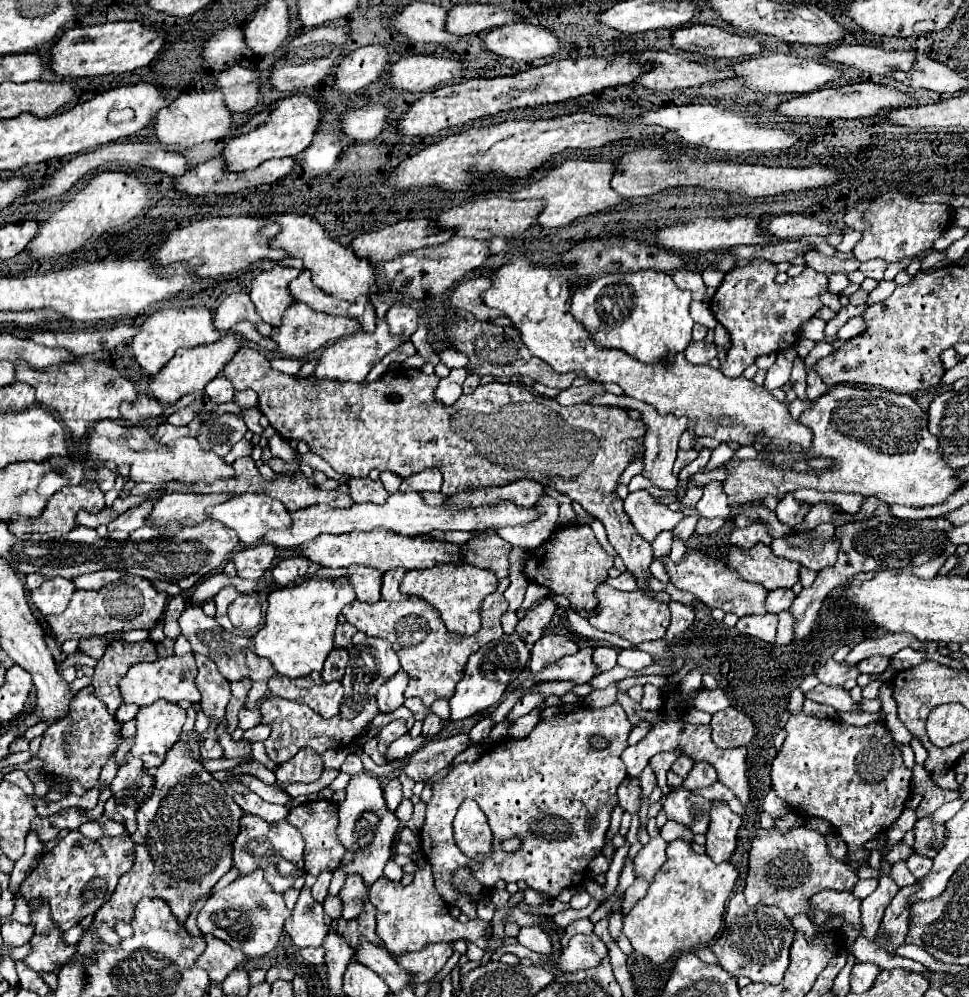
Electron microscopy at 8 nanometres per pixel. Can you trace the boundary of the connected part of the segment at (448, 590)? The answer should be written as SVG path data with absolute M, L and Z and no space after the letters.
M437 564L433 568L423 568L423 570L409 570L405 572L401 580L401 592L403 594L413 594L429 604L433 604L449 632L459 632L465 636L477 634L481 628L481 604L483 598L491 592L497 590L497 576L489 568L477 568L473 564Z

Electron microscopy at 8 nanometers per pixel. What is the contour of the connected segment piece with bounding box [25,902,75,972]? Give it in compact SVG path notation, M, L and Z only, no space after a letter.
M37 902L33 908L31 924L35 926L35 934L31 938L31 954L25 958L25 962L35 972L55 972L73 958L75 946L67 946L61 940L61 932L53 926L49 908L45 904Z

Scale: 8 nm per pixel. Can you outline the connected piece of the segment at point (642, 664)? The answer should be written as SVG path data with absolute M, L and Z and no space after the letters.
M622 649L618 653L617 664L633 671L639 671L654 664L650 654L638 649Z

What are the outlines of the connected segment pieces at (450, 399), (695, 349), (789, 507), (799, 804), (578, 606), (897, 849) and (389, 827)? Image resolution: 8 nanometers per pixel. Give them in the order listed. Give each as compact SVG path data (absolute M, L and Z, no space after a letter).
M451 368L451 374L447 378L443 378L435 390L435 396L439 402L443 404L453 404L455 400L459 400L459 396L463 394L463 382L467 378L467 370L459 370L459 368Z
M691 342L683 354L693 364L707 364L711 358L717 356L717 348L713 342Z
M785 494L785 498L781 498L775 514L777 518L787 524L787 526L797 526L803 522L805 514L809 512L811 504L803 504L801 500L797 500L793 494Z
M799 712L789 718L785 730L787 738L771 766L771 788L791 806L795 814L803 818L817 816L831 822L837 834L845 840L849 858L853 862L867 860L869 850L865 848L865 844L877 834L885 832L899 818L899 814L903 812L903 804L911 794L911 770L905 768L901 752L893 746L893 736L889 734L887 726L881 722L873 722L857 728L831 718L819 720Z
M565 524L557 528L547 542L537 546L523 560L521 572L529 582L541 584L553 592L561 592L573 610L593 610L597 600L593 590L607 580L607 572L613 566L613 556L607 554L597 542L593 530L587 524Z
M899 842L899 844L895 844L887 854L885 854L885 862L891 866L891 864L895 864L895 860L905 860L905 858L909 858L913 854L913 848L907 848L903 842Z
M359 772L349 780L347 786L347 798L343 804L339 804L339 828L337 836L341 844L355 854L353 862L345 868L347 874L357 872L363 876L363 882L371 886L379 876L383 876L383 866L391 858L393 852L393 840L399 830L399 820L395 814L387 808L383 798L383 788L377 776L371 772Z

